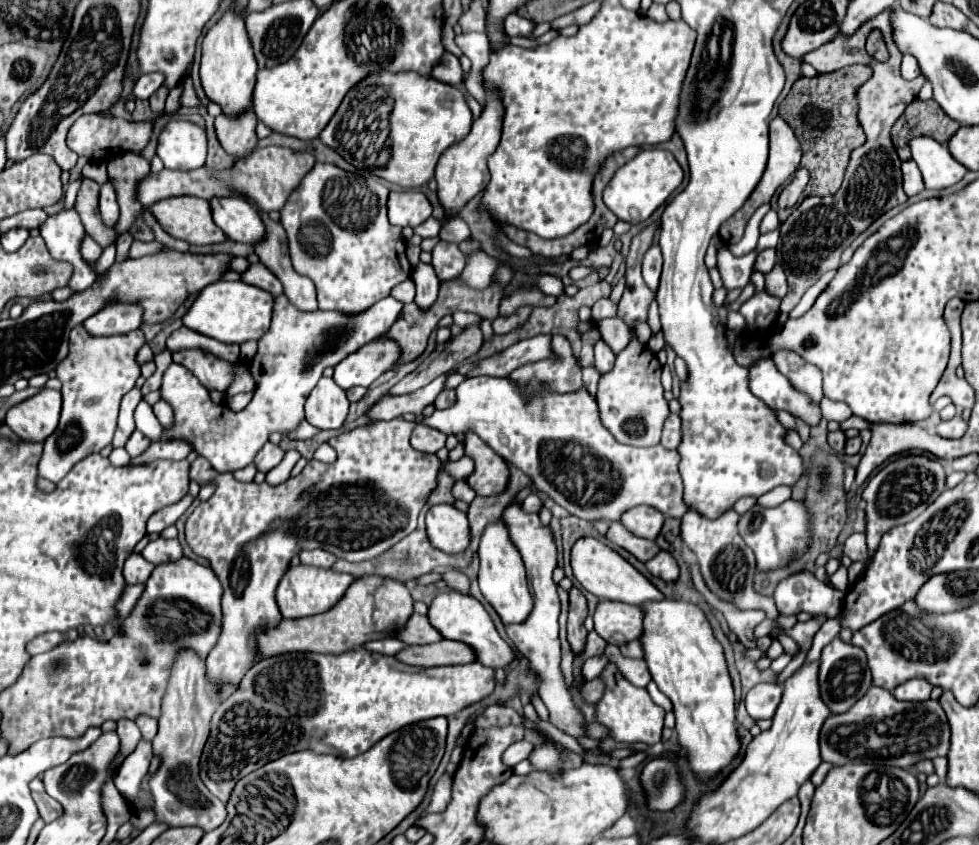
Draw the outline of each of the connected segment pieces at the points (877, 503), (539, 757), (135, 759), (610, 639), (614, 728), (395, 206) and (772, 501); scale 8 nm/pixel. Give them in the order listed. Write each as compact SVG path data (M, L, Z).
M901 455L895 461L879 469L863 489L863 499L867 501L867 547L869 559L877 549L877 543L885 531L901 523L919 517L943 491L945 491L945 469L939 459L927 455Z
M547 743L543 747L533 749L529 759L535 765L535 769L539 769L539 771L551 771L551 773L555 773L555 771L559 771L563 767L561 747L557 743Z
M141 739L137 749L121 763L121 767L115 773L115 787L125 799L133 799L139 791L139 785L143 777L147 775L149 763L153 757L151 743L147 739Z
M599 601L593 615L595 631L611 645L625 645L629 641L641 639L645 611L641 607L617 603L617 601Z
M607 663L605 671L601 673L599 679L605 683L605 691L603 691L603 697L595 705L595 719L605 729L609 729L609 737L613 741L619 741L619 743L625 743L625 741L631 741L631 743L643 741L647 745L659 743L661 731L663 731L663 715L665 715L665 711L661 711L661 707L657 707L649 699L647 689L631 685L623 677L623 673L619 671L619 667L615 663Z
M391 191L389 221L397 227L417 227L433 213L429 199L421 191Z
M779 485L779 487L767 491L765 495L761 495L761 497L757 499L757 503L759 503L759 505L765 505L765 507L769 507L769 505L775 507L775 505L783 503L783 501L789 499L789 497L791 497L791 487L787 487L787 485Z

